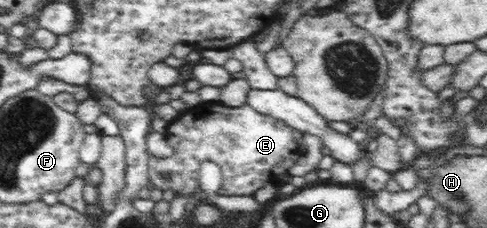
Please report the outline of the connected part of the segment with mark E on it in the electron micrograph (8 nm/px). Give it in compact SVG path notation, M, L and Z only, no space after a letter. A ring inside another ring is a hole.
M201 103L168 122L164 136L174 153L158 157L148 151L148 178L152 188L162 192L173 191L179 197L197 197L201 191L198 174L208 168L208 162L216 163L218 173L223 175L224 182L219 185L218 194L253 195L264 183L281 184L279 177L288 173L288 169L303 155L297 148L295 130L291 126L245 104L229 107L223 103ZM163 169L173 173L169 181L159 179L159 171Z

